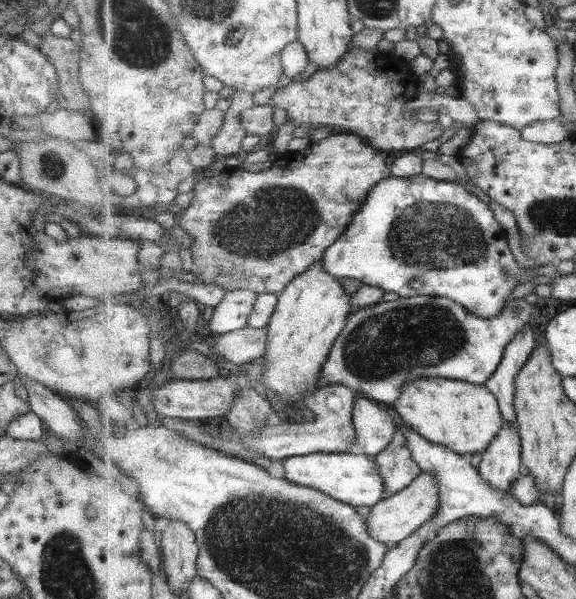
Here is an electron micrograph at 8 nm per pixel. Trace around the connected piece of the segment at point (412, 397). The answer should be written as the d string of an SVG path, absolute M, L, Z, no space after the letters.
M445 378L408 381L402 397L394 406L420 435L469 457L483 455L503 431L507 421L497 395L487 385L468 381Z

